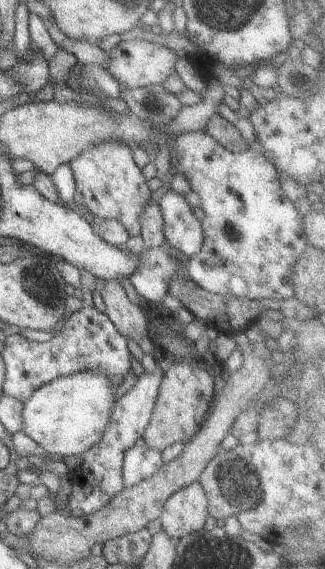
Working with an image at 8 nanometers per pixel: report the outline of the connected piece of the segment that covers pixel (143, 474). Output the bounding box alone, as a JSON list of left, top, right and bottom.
[120,443,162,487]

